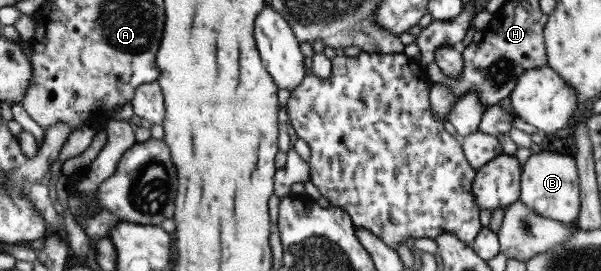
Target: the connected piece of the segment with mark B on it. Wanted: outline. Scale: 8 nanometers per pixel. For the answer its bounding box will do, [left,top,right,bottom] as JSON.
[519,151,579,223]

